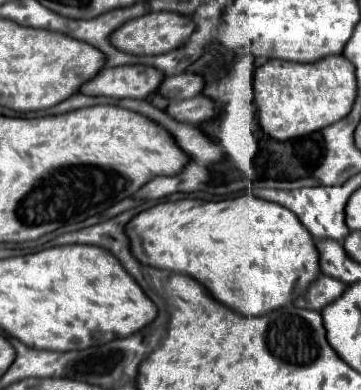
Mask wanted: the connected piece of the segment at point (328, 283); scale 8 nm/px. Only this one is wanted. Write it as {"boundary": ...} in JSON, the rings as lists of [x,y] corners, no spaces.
{"boundary":[[[319,276],[315,282],[311,282],[311,286],[303,294],[303,298],[299,296],[293,304],[319,312],[327,304],[331,304],[335,298],[339,298],[343,294],[343,290],[345,290],[343,282],[339,282],[335,278],[329,278],[329,276]]]}

